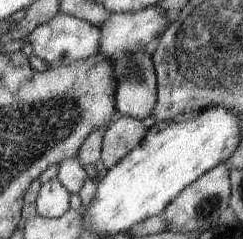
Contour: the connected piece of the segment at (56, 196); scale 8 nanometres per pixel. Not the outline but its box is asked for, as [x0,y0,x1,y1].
[36,178,70,218]

